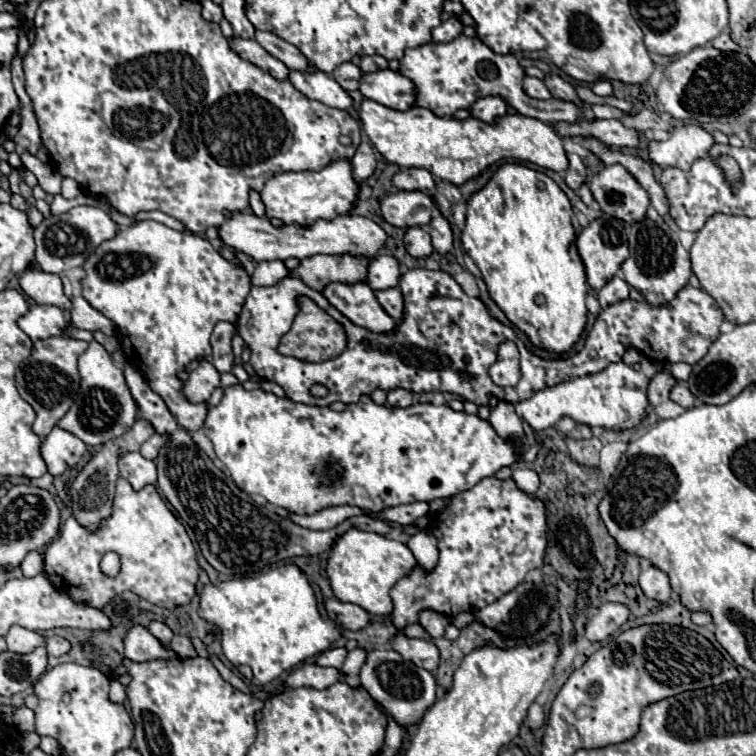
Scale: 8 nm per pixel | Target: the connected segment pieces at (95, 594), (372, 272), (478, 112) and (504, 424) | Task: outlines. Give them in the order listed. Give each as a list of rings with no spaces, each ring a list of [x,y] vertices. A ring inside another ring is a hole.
[[[118,478],[116,496],[114,496],[114,514],[106,522],[102,522],[102,526],[96,534],[82,528],[76,522],[76,518],[70,516],[62,524],[60,534],[54,538],[54,542],[50,542],[50,546],[46,546],[46,550],[44,550],[44,574],[54,584],[56,590],[68,594],[74,602],[86,604],[90,608],[104,608],[106,604],[110,604],[110,600],[114,600],[122,592],[130,590],[156,606],[172,610],[174,606],[190,604],[190,600],[196,596],[200,564],[198,564],[196,550],[192,546],[192,540],[190,540],[184,524],[166,506],[166,502],[158,494],[158,490],[154,486],[144,486],[140,492],[136,492],[124,478]],[[110,550],[120,556],[120,572],[112,578],[100,570],[100,562],[102,562],[104,554]]]
[[[380,254],[370,262],[366,284],[372,290],[386,290],[390,286],[398,286],[398,280],[400,280],[400,270],[398,270],[398,260],[394,256]]]
[[[486,96],[486,98],[478,98],[478,102],[474,102],[470,106],[470,116],[478,118],[482,122],[494,124],[494,120],[498,116],[504,116],[508,110],[508,104],[502,102],[502,98],[494,98],[494,96]]]
[[[500,400],[498,406],[490,412],[488,420],[494,426],[494,430],[498,430],[498,434],[502,434],[504,438],[524,438],[522,418],[514,412],[514,404]]]

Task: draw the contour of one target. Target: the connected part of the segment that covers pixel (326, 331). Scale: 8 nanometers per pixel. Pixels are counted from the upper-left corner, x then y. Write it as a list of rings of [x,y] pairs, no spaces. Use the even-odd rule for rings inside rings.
[[[304,298],[300,300],[300,312],[294,318],[290,332],[280,340],[278,352],[284,356],[308,360],[308,362],[322,362],[326,358],[336,358],[344,348],[346,348],[344,328],[330,314],[326,314],[314,302],[308,302],[308,298]]]

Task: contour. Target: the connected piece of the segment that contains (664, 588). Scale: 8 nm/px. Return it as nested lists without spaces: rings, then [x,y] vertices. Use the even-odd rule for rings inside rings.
[[[650,566],[646,570],[642,570],[640,574],[640,586],[642,586],[642,592],[652,598],[652,600],[658,600],[658,602],[668,602],[672,598],[672,588],[670,588],[670,582],[668,582],[668,576]]]

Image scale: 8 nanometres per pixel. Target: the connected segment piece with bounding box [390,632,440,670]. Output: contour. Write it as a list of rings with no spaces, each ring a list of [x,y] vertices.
[[[396,632],[390,638],[392,650],[396,650],[402,658],[414,662],[416,666],[422,666],[424,670],[436,670],[438,668],[438,648],[432,642],[418,640],[418,638],[408,638],[400,632]]]

